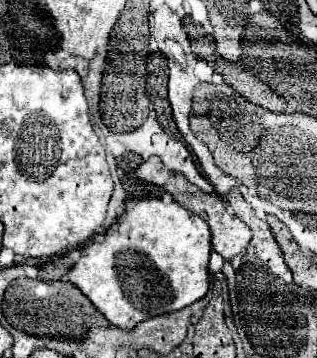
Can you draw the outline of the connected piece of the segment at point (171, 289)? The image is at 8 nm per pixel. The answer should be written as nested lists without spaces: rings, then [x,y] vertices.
[[[144,197],[124,213],[102,237],[94,239],[82,249],[80,261],[70,269],[68,281],[74,283],[104,317],[124,331],[134,329],[136,323],[150,317],[184,309],[186,305],[202,299],[210,287],[208,257],[214,251],[210,245],[208,223],[178,203],[162,203],[158,197]]]

